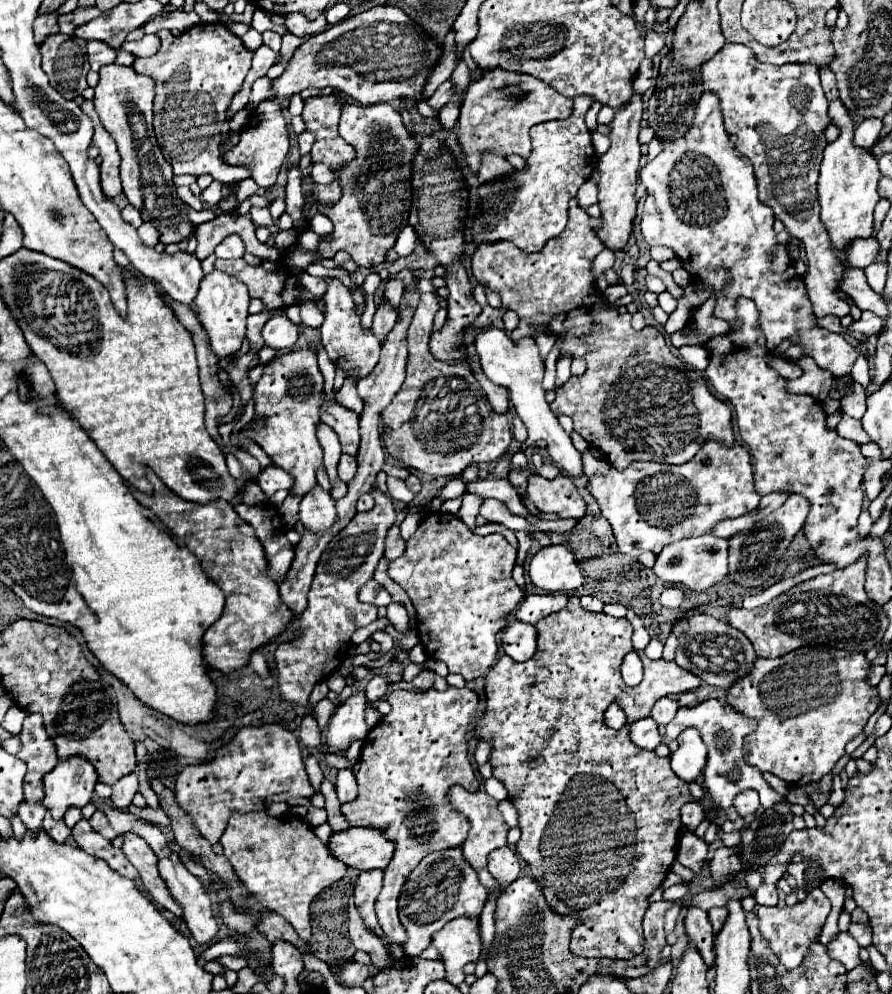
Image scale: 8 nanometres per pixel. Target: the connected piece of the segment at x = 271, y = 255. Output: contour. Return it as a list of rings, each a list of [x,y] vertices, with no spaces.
[[[238,212],[220,214],[218,218],[198,226],[198,230],[196,230],[198,246],[196,246],[194,254],[200,260],[204,260],[216,250],[218,242],[222,242],[230,234],[238,234],[242,238],[244,246],[246,246],[246,252],[250,252],[254,256],[260,256],[262,260],[268,258],[272,262],[278,262],[280,260],[280,250],[278,248],[270,248],[270,246],[258,242],[254,232],[256,232],[256,226],[254,226],[254,222],[250,218],[240,218]]]

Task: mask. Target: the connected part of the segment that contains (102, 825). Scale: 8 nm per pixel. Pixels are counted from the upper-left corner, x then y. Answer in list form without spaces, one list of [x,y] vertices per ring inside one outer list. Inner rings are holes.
[[[96,810],[94,812],[94,816],[90,818],[90,826],[98,832],[98,834],[102,834],[104,838],[108,838],[108,840],[114,840],[118,834],[112,830],[112,826],[110,826],[110,822],[108,822],[108,818],[106,818],[106,814],[102,814],[100,810]]]

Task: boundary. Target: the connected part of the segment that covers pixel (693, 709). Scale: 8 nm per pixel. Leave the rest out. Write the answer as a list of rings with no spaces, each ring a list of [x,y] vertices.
[[[710,698],[706,702],[700,702],[694,706],[681,706],[676,713],[676,718],[666,726],[666,738],[675,740],[684,728],[698,728],[703,741],[708,748],[708,758],[706,770],[704,770],[704,788],[708,798],[722,810],[726,812],[732,802],[734,796],[746,788],[754,788],[760,792],[760,800],[766,808],[776,806],[778,802],[782,802],[782,794],[774,792],[766,780],[762,778],[762,774],[754,768],[748,766],[744,762],[744,754],[742,754],[742,742],[748,734],[752,734],[756,730],[756,720],[754,718],[744,718],[742,714],[738,714],[734,708]]]

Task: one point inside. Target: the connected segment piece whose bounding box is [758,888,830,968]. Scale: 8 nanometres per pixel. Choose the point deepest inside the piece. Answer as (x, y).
(790, 930)

